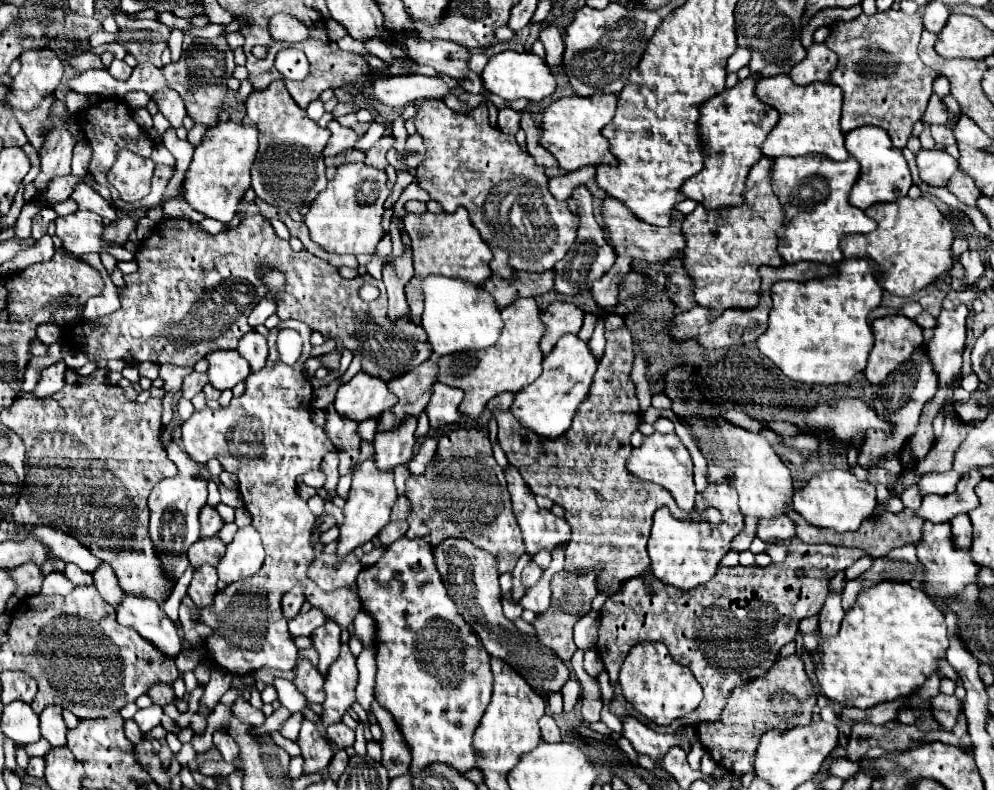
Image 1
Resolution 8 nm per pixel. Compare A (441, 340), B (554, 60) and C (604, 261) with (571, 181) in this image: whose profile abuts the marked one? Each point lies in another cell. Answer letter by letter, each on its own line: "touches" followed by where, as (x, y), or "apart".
A: apart
B: apart
C: touches (575, 187)

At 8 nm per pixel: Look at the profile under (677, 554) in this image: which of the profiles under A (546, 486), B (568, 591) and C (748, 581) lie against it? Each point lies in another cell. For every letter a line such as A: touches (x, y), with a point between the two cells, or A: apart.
A: touches (653, 521)
B: apart
C: touches (677, 587)

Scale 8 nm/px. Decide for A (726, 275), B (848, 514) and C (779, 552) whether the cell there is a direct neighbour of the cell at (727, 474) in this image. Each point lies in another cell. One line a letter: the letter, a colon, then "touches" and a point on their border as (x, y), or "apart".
A: apart
B: touches (792, 498)
C: apart

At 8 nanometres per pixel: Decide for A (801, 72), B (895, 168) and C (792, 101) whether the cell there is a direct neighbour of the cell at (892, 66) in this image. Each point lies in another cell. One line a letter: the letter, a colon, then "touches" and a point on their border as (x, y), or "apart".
A: touches (837, 58)
B: touches (882, 129)
C: touches (841, 105)

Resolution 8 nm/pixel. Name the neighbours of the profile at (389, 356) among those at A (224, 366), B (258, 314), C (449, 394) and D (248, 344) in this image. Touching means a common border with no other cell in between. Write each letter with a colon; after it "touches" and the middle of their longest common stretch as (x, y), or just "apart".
A: touches (220, 350)
B: touches (252, 309)
C: apart
D: touches (242, 337)

